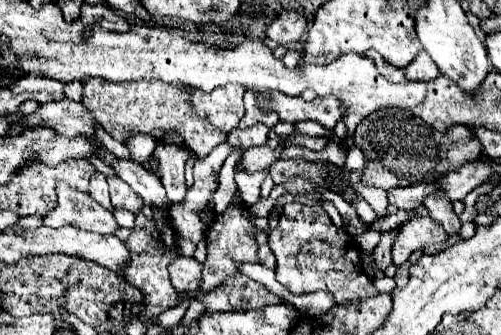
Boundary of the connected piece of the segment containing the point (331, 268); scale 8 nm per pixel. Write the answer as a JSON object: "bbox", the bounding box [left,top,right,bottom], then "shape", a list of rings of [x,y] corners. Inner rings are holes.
{"bbox":[268,204,378,304],"shape":[[[286,204],[278,226],[268,236],[268,244],[276,256],[276,280],[292,294],[308,294],[308,292],[316,292],[316,290],[328,290],[334,294],[336,304],[346,304],[350,300],[364,300],[364,298],[372,298],[378,294],[372,280],[362,272],[360,250],[356,246],[356,240],[352,236],[348,236],[346,232],[340,232],[332,224],[330,216],[326,214],[326,210],[322,206],[310,208],[304,204]]]}

